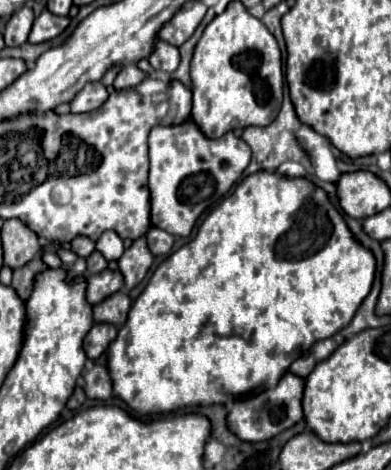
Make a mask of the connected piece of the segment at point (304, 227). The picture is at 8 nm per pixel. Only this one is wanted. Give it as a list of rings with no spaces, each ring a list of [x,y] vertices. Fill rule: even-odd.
[[[257,171],[249,175],[247,179],[243,179],[243,183],[237,185],[237,189],[207,215],[207,219],[203,221],[203,227],[197,229],[197,235],[193,237],[193,241],[187,243],[187,247],[183,245],[181,249],[171,253],[155,269],[143,293],[135,299],[125,325],[119,329],[117,339],[109,345],[109,351],[107,351],[107,369],[109,369],[111,383],[113,383],[113,391],[135,413],[157,415],[157,413],[171,413],[181,407],[223,403],[227,395],[245,397],[265,387],[275,387],[281,375],[285,375],[287,367],[297,357],[305,355],[305,351],[309,351],[309,347],[315,341],[333,337],[339,329],[349,325],[361,301],[369,295],[373,277],[375,277],[375,257],[359,241],[355,241],[339,209],[327,199],[327,195],[319,187],[315,187],[313,183],[301,177],[287,179],[279,175],[277,171]]]

